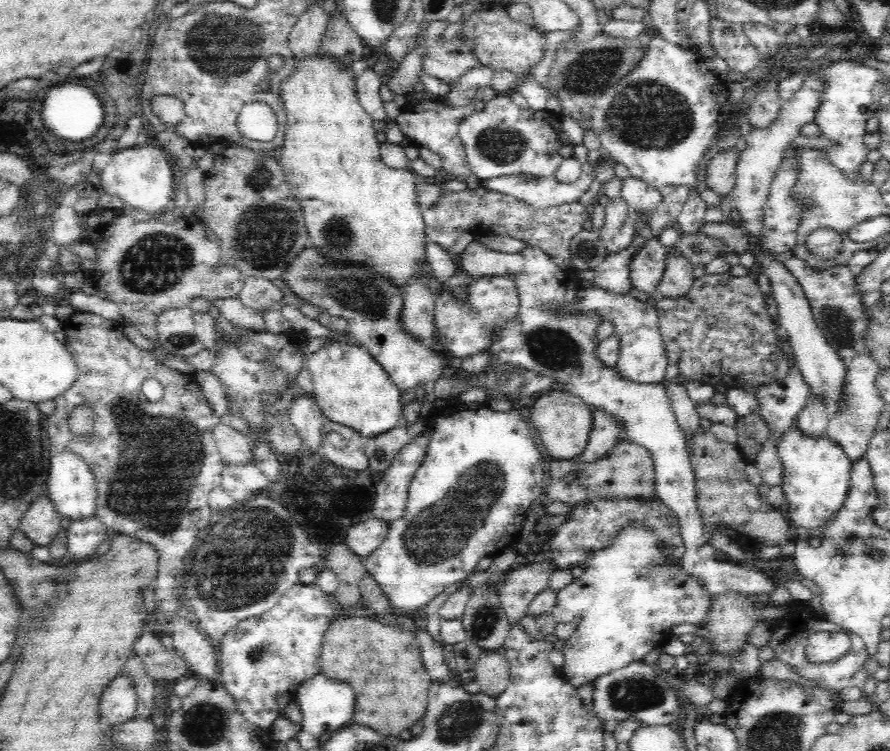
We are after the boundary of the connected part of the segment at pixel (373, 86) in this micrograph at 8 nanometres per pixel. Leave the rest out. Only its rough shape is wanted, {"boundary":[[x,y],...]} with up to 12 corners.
{"boundary":[[368,65],[355,80],[358,103],[372,120],[388,120],[382,77]]}

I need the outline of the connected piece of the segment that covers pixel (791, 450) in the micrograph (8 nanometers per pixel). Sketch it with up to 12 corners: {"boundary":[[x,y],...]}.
{"boundary":[[797,420],[778,438],[786,514],[801,532],[842,508],[850,457]]}

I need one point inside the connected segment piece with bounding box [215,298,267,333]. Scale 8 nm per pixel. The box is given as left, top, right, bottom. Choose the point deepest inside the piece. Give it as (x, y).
(233, 310)

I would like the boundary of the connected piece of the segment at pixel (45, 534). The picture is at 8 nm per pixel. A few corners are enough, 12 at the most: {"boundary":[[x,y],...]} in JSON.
{"boundary":[[48,494],[22,514],[19,527],[36,545],[48,545],[65,526]]}

